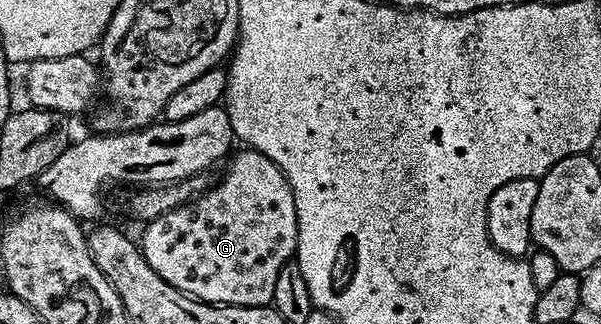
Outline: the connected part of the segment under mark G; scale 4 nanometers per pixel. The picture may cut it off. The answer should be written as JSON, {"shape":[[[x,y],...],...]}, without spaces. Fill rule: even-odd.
{"shape":[[[255,150],[240,151],[244,152],[238,153],[239,151],[237,151],[235,155],[227,161],[227,164],[229,164],[228,169],[224,172],[224,176],[222,172],[222,175],[208,191],[196,197],[196,199],[192,200],[189,204],[178,206],[158,218],[147,221],[147,223],[143,225],[144,233],[138,236],[138,243],[142,254],[146,258],[146,262],[150,262],[150,267],[154,269],[154,274],[158,274],[158,278],[170,282],[170,286],[174,286],[180,292],[185,292],[187,296],[192,296],[196,300],[201,300],[207,304],[233,304],[239,308],[263,308],[272,303],[272,299],[274,298],[274,286],[277,285],[278,274],[280,274],[282,268],[295,257],[296,239],[298,238],[298,218],[296,217],[296,207],[294,206],[294,194],[290,190],[288,180],[282,174],[280,167],[270,158],[266,158],[266,154]]]}

